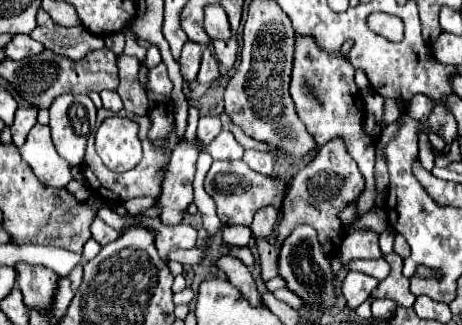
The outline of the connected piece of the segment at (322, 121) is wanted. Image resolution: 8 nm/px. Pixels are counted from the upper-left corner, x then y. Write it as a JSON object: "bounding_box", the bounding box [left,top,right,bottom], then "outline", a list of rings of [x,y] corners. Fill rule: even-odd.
{"bounding_box":[290,36,376,216],"outline":[[[310,36],[296,38],[294,48],[294,64],[292,64],[292,76],[290,76],[290,96],[296,104],[296,112],[300,120],[306,124],[308,132],[318,140],[320,146],[324,146],[334,136],[342,136],[350,148],[350,154],[354,156],[364,180],[366,188],[358,198],[358,212],[360,216],[366,214],[374,206],[376,190],[374,190],[374,140],[370,136],[364,136],[362,132],[362,116],[364,106],[360,92],[354,84],[354,68],[346,64],[346,60],[338,60],[338,56],[326,56],[320,48],[316,48],[314,40]]]}

